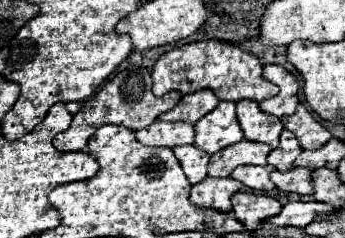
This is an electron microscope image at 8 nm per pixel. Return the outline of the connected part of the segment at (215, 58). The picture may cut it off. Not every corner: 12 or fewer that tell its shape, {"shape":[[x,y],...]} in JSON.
{"shape":[[219,39],[163,53],[153,95],[213,89],[225,101],[279,93],[261,59]]}

